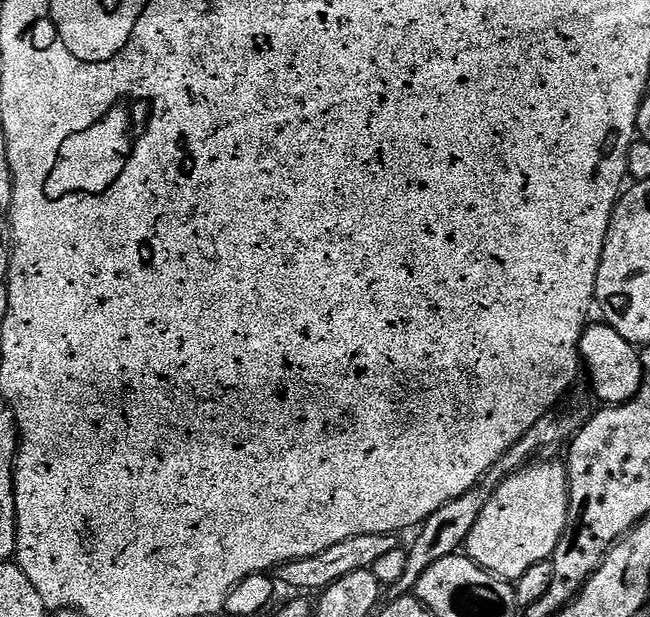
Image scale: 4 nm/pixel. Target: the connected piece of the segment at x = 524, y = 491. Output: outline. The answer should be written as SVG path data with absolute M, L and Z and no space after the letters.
M548 458L525 463L493 488L468 535L467 556L501 580L515 582L530 566L549 559L564 533L568 517L568 470L561 461L559 464L544 459Z

